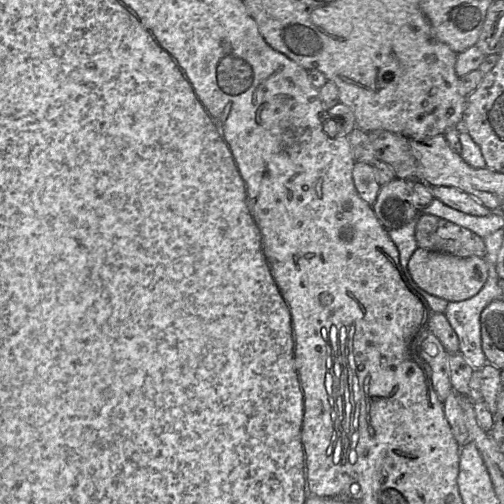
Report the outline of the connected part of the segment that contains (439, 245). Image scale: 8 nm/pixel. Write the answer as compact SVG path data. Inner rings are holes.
M421 215L415 229L418 248L458 257L484 257L483 239L469 229L435 215Z

